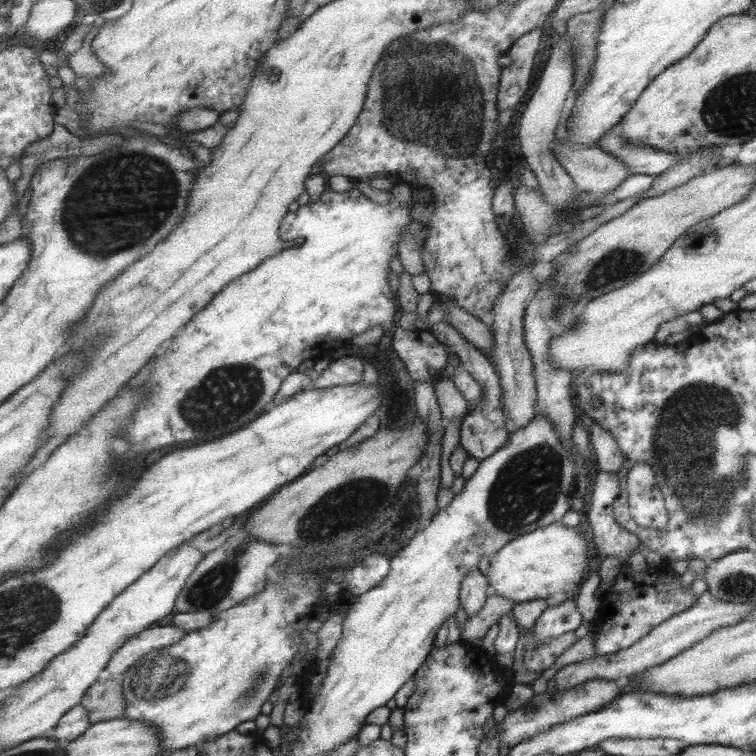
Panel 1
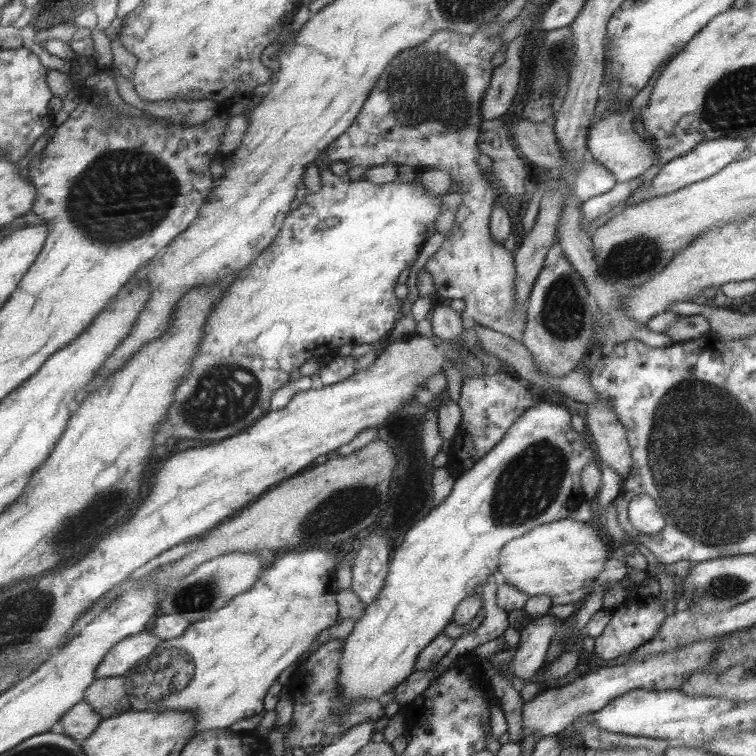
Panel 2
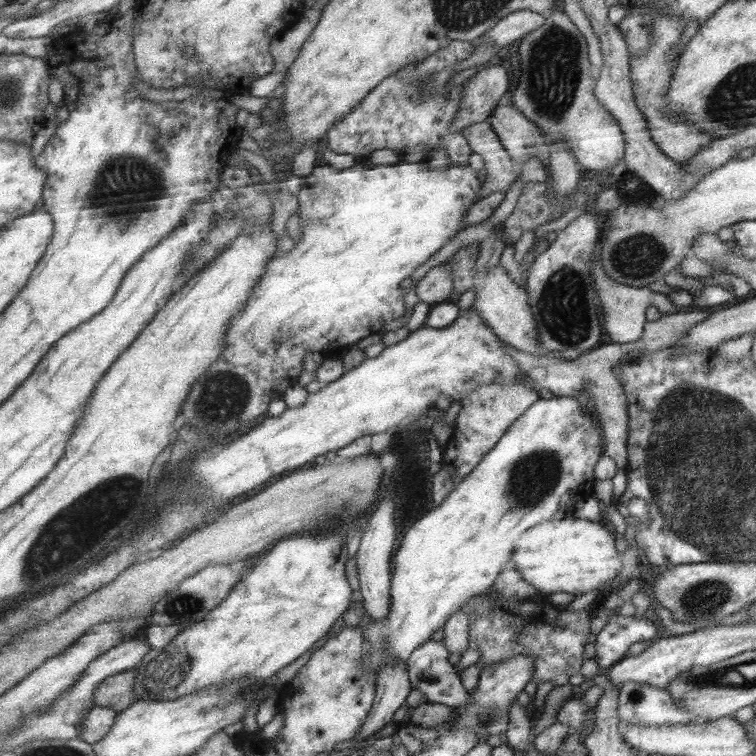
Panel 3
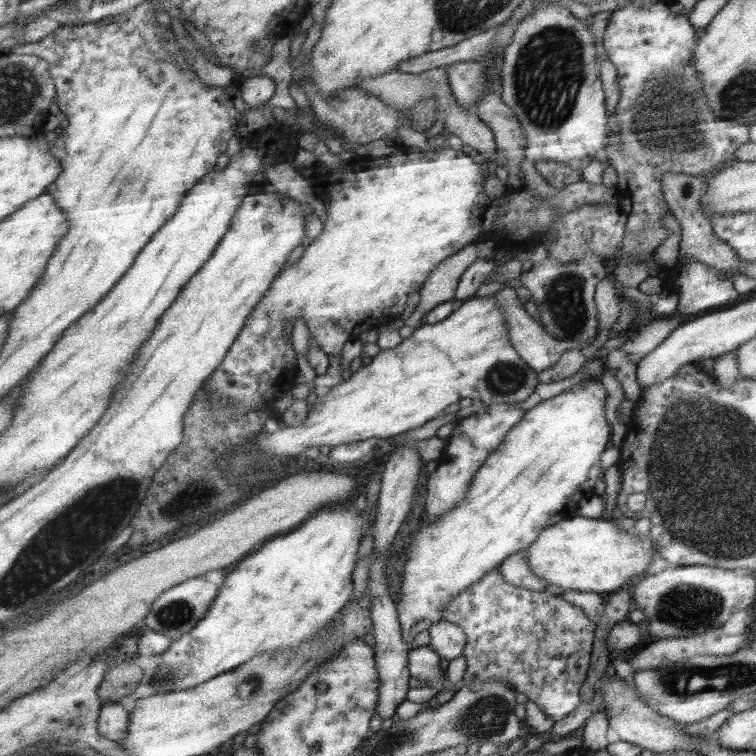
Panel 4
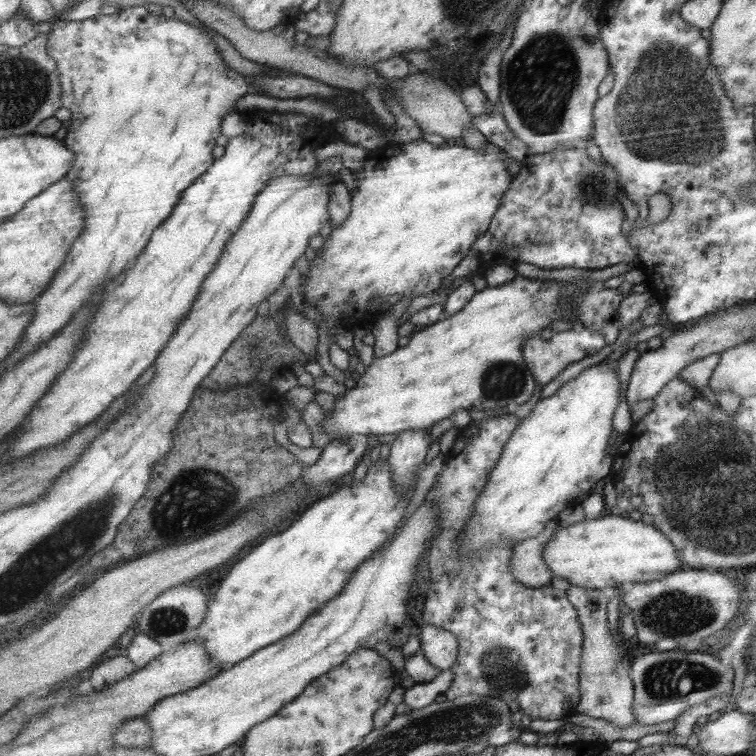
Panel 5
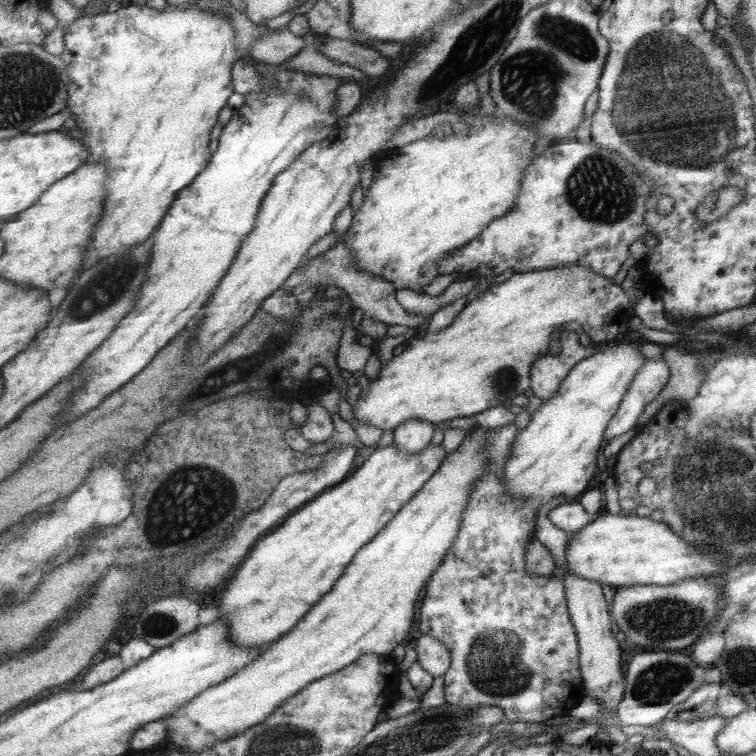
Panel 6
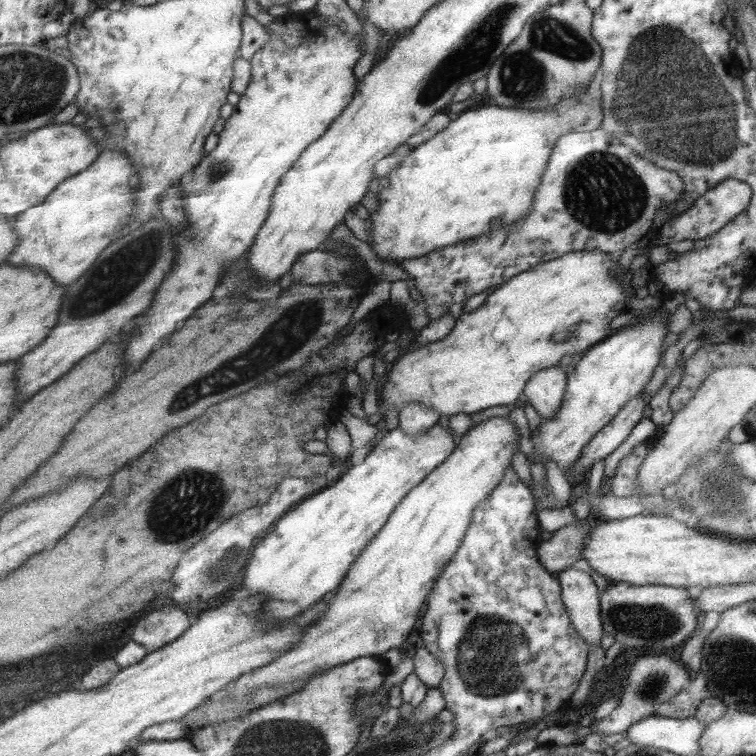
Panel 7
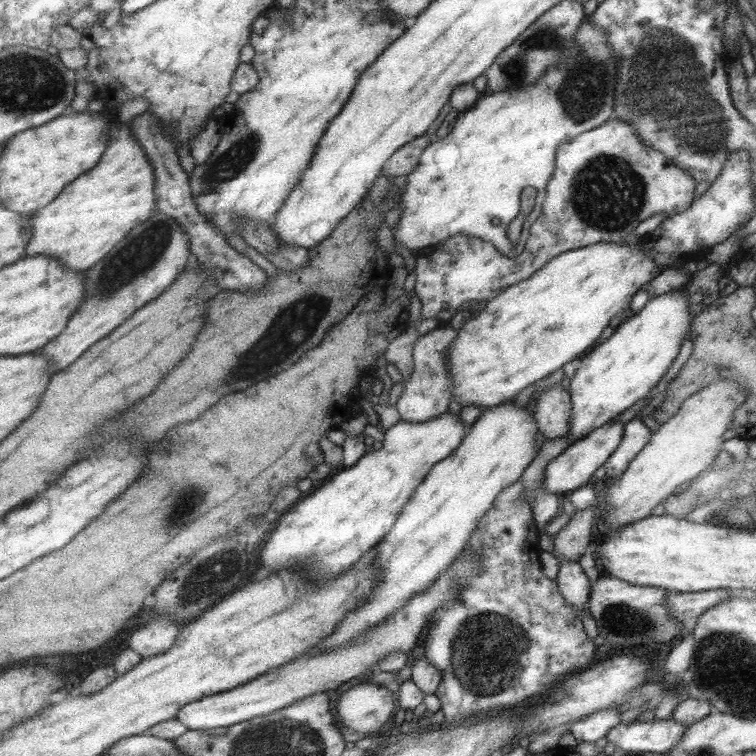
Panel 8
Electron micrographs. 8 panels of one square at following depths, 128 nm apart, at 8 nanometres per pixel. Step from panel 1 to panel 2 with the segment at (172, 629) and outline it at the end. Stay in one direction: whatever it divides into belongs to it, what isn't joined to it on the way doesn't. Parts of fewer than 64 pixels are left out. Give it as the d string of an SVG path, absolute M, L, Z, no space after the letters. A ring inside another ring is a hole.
M146 631L122 640L109 651L103 664L98 666L96 680L126 676L140 660L151 656L161 641L154 632Z

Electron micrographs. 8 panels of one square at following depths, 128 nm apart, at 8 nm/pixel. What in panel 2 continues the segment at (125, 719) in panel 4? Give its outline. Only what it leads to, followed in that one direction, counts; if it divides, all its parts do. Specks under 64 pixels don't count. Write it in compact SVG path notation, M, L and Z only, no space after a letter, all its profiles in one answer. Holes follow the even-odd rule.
M83 700L66 712L60 720L58 730L72 736L77 744L83 745L85 740L90 739L104 719L89 702Z

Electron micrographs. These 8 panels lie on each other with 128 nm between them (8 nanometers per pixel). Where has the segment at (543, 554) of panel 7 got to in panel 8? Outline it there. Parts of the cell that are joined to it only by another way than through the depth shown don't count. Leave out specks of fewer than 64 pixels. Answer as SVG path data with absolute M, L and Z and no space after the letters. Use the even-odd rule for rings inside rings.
M583 508L576 510L570 516L567 524L552 537L554 555L560 560L576 561L588 546L591 540L591 526L593 526L594 510Z

